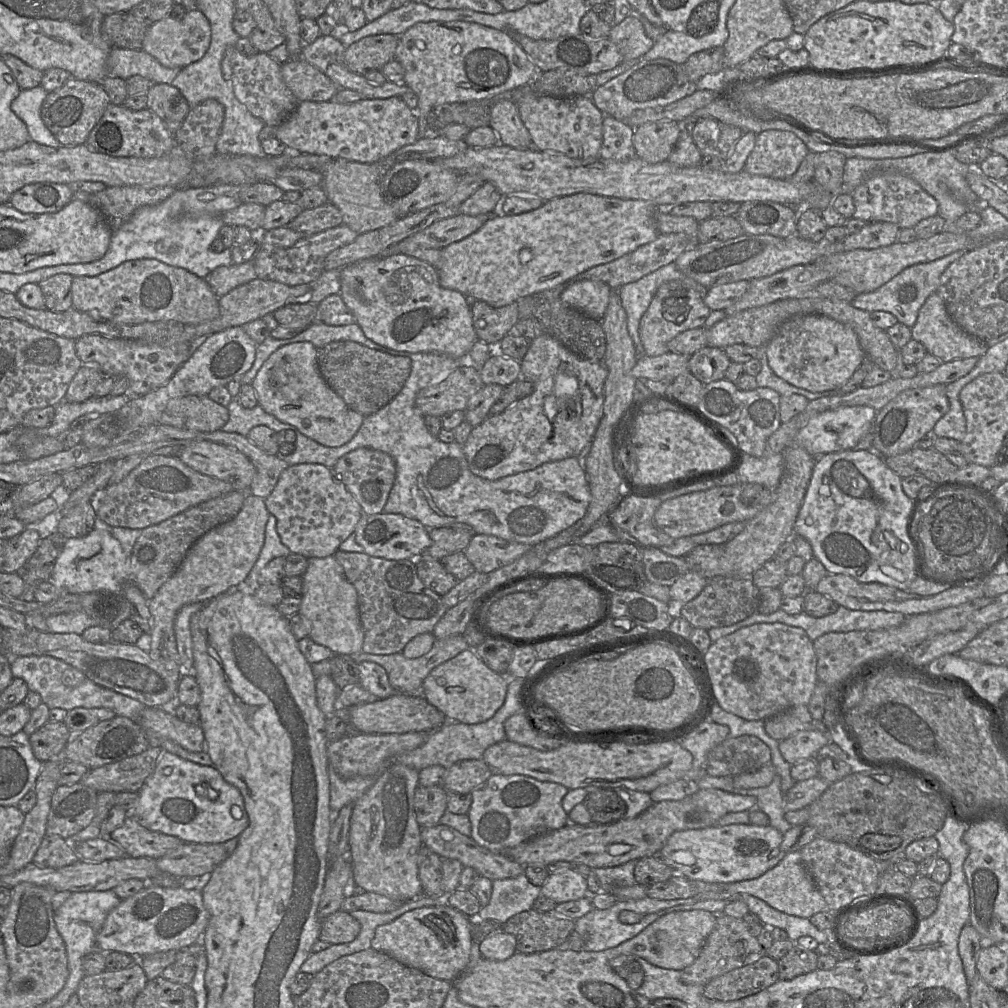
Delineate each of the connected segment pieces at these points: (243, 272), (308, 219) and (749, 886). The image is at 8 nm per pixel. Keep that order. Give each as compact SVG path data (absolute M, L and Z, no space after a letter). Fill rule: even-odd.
M251 260L242 264L217 267L205 277L205 280L214 293L221 297L256 278L254 261Z
M327 202L314 209L304 209L288 227L297 232L317 234L342 224L343 217L339 208Z
M799 851L786 853L775 867L760 877L728 883L723 887L723 891L730 894L749 894L781 912L807 919L818 912L827 911L825 899L805 869Z

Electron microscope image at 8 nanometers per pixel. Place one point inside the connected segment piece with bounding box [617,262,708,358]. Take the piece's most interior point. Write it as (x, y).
(636, 297)

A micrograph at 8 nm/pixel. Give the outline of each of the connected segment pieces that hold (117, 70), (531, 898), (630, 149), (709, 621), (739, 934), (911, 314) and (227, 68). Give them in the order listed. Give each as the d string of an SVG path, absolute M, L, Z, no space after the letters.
M112 47L107 59L108 76L123 78L127 81L133 75L141 75L153 84L171 84L178 68L162 65L143 49L124 49Z
M524 873L515 878L494 880L489 903L471 918L473 926L477 927L477 918L503 924L516 914L532 909L540 896L541 888L531 884Z
M605 115L600 157L618 161L635 158L637 155L632 142L634 129L625 121Z
M715 577L708 579L703 590L692 600L684 603L680 615L694 628L710 628L730 626L757 612L759 605L759 589L751 578Z
M725 914L716 917L715 927L705 940L697 959L681 971L681 979L689 985L704 986L710 980L733 969L740 968L758 961L766 955L766 950L760 945L757 937L747 929L747 923Z
M958 250L931 262L909 266L875 291L855 295L851 304L855 308L868 312L889 312L897 318L898 322L911 328L915 324L918 312L926 299L938 290L942 273L965 252L965 250Z
M235 46L229 47L223 57L221 70L224 78L231 82L236 98L253 116L268 126L277 127L290 116L300 102L284 83L281 64L265 52L248 56Z

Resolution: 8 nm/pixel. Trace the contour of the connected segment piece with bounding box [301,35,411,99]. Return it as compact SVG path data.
M320 35L313 43L304 45L301 50L301 58L319 69L328 76L339 89L354 90L368 99L386 99L391 97L401 97L411 90L406 84L393 83L387 81L382 85L372 85L364 75L351 72L344 62L345 47L335 35Z

